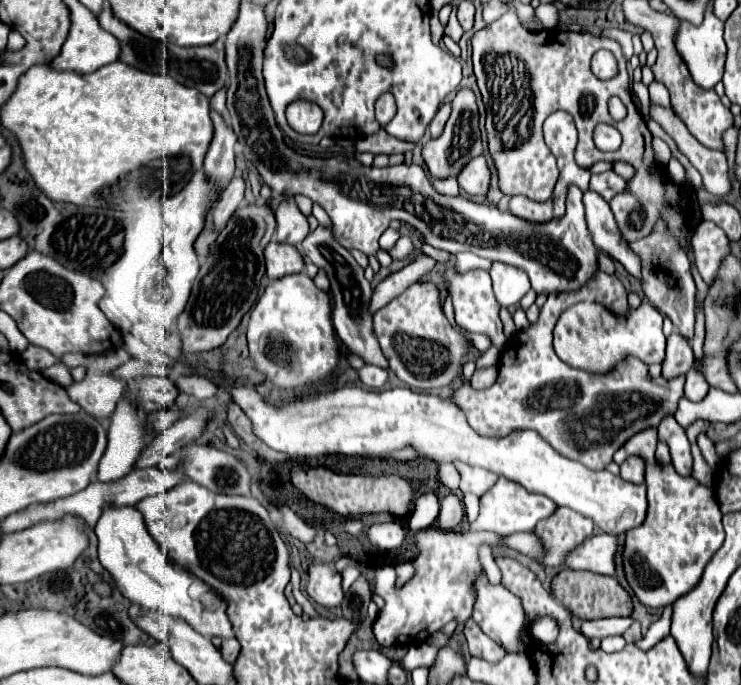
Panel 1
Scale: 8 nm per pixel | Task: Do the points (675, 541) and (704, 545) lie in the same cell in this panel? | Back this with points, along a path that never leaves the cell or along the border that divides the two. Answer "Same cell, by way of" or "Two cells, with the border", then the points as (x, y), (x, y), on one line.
Same cell, by way of (691, 547)

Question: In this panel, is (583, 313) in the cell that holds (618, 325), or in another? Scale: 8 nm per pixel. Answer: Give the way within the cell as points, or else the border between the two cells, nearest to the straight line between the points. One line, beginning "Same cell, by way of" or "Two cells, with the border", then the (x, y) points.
Same cell, by way of (607, 339)

